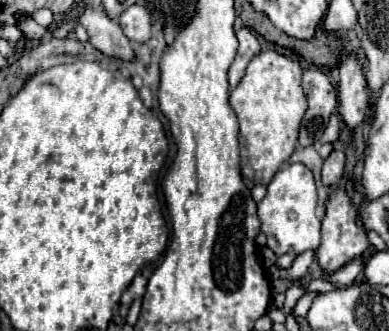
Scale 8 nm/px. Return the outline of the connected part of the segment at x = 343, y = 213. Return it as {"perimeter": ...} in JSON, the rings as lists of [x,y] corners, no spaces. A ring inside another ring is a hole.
{"perimeter":[[[346,188],[334,190],[326,202],[326,214],[322,218],[322,244],[314,252],[318,264],[322,266],[322,270],[332,274],[340,270],[344,264],[348,264],[350,260],[364,256],[368,250],[370,250],[370,240],[366,232],[356,224],[356,206],[352,202],[350,192]]]}

